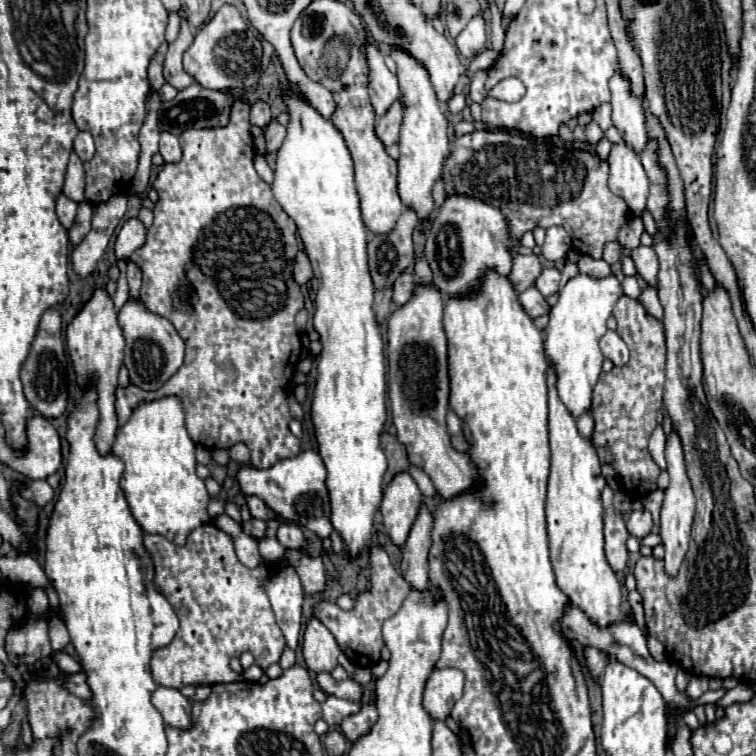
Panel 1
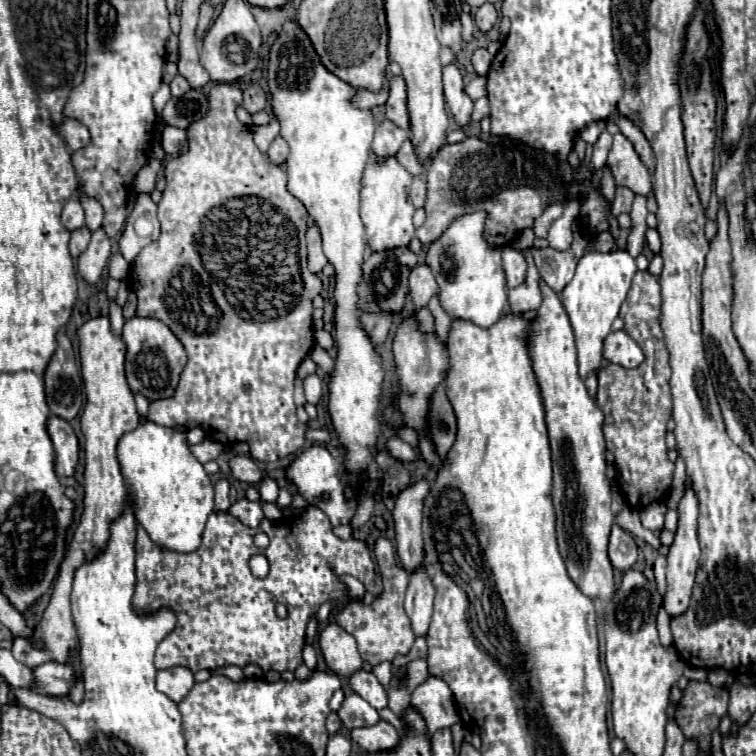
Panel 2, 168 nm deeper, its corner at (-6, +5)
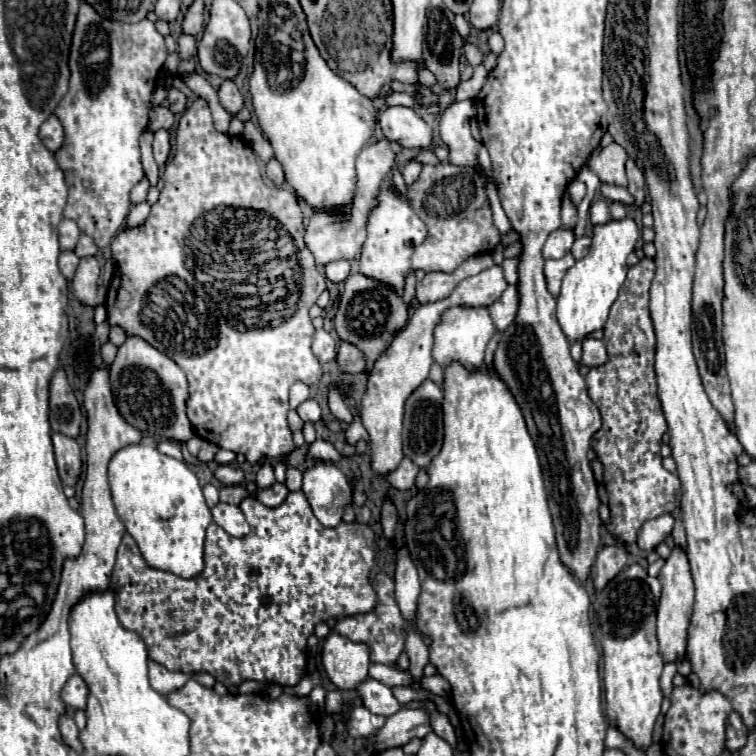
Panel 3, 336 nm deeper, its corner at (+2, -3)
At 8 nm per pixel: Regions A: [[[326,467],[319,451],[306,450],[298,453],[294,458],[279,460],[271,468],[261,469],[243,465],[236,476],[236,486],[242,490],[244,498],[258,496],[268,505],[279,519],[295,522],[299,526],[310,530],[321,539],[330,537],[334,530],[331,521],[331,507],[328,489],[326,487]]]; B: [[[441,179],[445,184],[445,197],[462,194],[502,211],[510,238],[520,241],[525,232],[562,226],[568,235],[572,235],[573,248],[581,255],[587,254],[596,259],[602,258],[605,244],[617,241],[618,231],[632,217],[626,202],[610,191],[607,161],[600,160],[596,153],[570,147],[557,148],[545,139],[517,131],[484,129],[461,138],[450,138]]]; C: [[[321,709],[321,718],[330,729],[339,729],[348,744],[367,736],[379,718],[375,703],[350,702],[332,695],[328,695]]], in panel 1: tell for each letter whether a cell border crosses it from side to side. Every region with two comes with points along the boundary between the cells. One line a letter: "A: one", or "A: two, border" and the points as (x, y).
A: one
B: one
C: two, border (362, 703), (356, 713), (347, 716), (339, 724), (339, 728)

